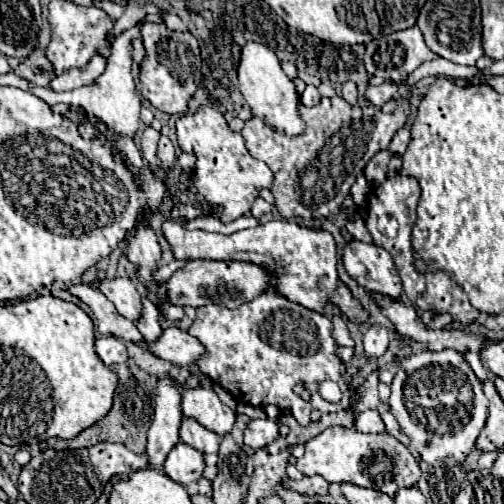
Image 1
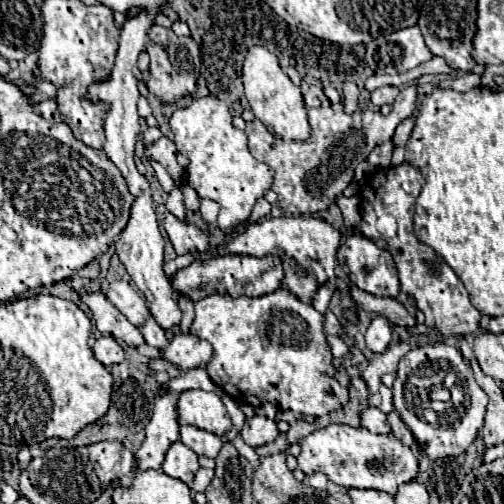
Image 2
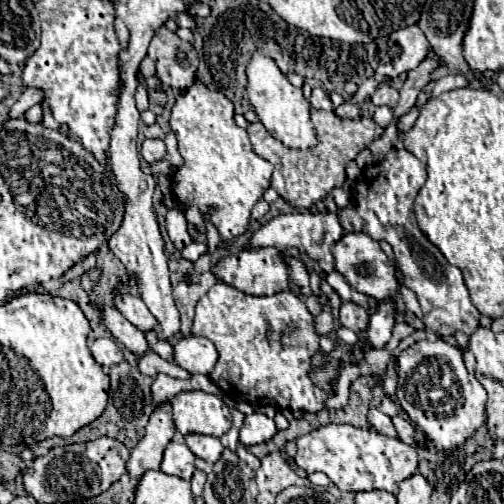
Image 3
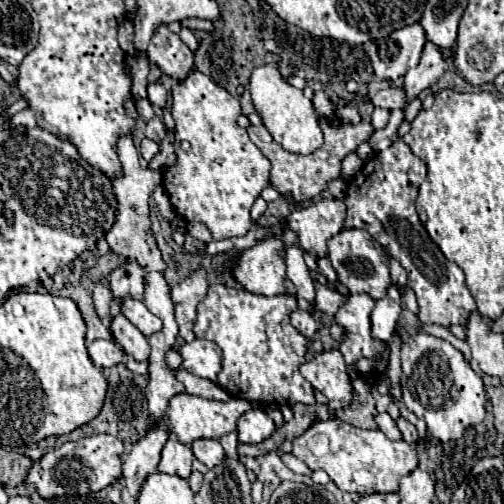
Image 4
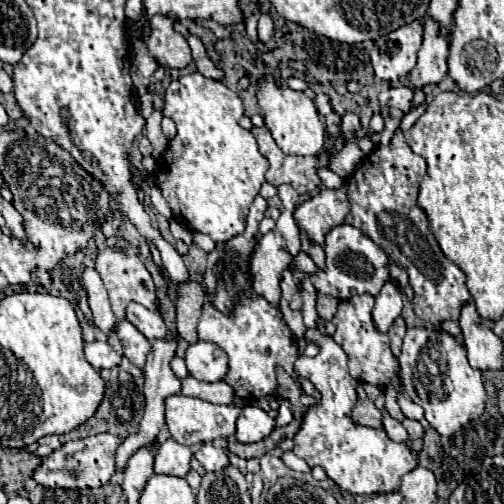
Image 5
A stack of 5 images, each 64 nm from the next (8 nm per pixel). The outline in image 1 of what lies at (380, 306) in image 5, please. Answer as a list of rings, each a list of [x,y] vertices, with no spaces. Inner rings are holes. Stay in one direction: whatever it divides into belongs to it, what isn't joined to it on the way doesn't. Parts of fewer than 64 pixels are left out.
[[[382,324],[370,326],[370,330],[364,334],[364,350],[370,358],[380,358],[390,342],[390,334]]]

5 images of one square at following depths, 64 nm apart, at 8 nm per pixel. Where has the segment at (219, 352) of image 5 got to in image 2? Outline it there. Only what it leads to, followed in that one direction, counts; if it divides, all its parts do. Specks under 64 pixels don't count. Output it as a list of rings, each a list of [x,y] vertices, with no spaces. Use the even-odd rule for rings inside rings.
[[[174,334],[168,348],[162,350],[162,358],[180,366],[182,370],[206,368],[208,360],[212,360],[212,346],[192,334]]]

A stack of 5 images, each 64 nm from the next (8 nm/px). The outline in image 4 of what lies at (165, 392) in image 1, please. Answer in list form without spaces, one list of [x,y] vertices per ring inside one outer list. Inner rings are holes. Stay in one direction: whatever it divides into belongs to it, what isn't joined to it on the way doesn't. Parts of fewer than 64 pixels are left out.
[[[160,422],[156,424],[156,428],[148,430],[148,434],[132,446],[130,454],[124,456],[122,474],[124,474],[126,488],[132,498],[138,496],[144,480],[156,472],[158,462],[160,462],[160,452],[166,440],[168,440],[168,432],[164,430]]]

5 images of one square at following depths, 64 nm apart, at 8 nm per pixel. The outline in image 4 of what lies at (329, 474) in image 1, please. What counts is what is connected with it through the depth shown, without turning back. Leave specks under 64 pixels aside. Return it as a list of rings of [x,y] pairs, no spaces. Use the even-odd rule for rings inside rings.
[[[336,416],[312,422],[312,426],[302,436],[294,438],[292,454],[306,462],[310,470],[326,470],[340,490],[358,494],[398,492],[400,478],[410,474],[418,466],[414,446],[406,444],[404,440],[392,442],[380,430],[356,428]]]

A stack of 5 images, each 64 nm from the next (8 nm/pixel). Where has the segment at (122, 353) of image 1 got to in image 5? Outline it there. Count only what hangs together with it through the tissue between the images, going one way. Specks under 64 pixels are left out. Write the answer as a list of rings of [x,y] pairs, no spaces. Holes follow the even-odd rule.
[[[98,340],[84,346],[84,358],[86,358],[96,370],[114,368],[114,366],[118,366],[120,360],[122,360],[122,356],[120,356],[118,352],[114,352],[108,342],[98,342]]]

